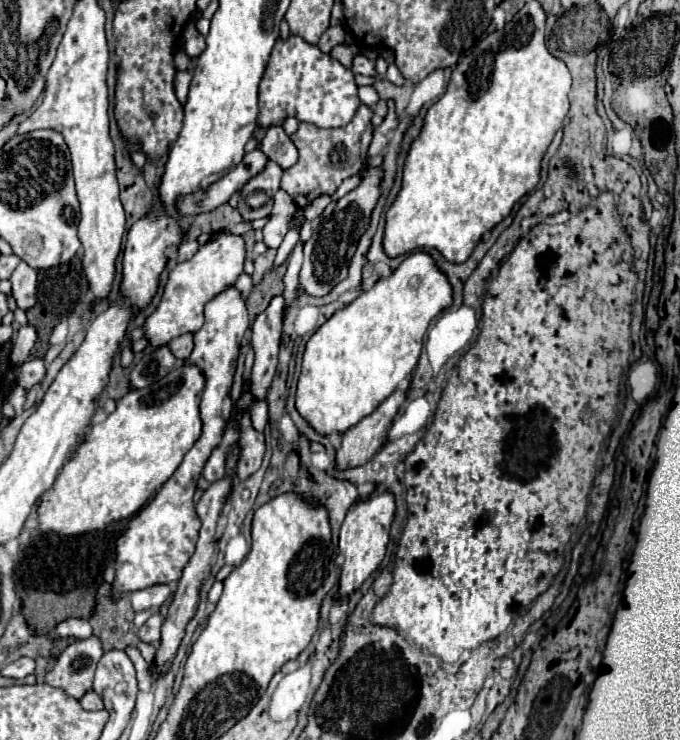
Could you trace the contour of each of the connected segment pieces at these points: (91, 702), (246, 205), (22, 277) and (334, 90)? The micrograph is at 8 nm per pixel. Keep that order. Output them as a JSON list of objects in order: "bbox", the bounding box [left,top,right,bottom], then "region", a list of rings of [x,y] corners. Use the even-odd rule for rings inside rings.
[{"bbox":[82,692,104,710],"region":[[[88,692],[88,694],[84,694],[84,698],[82,698],[82,708],[84,710],[102,710],[104,706],[102,706],[102,700],[100,700],[100,696],[96,696],[96,692]]]},{"bbox":[238,160,282,222],"region":[[[268,160],[266,170],[244,186],[238,200],[238,212],[242,214],[244,220],[252,222],[270,216],[274,194],[280,188],[280,178],[282,178],[282,168],[276,162]]]},{"bbox":[12,262,38,310],"region":[[[20,262],[14,270],[12,278],[12,296],[16,298],[18,308],[28,310],[36,302],[36,286],[38,286],[38,272],[30,268],[26,262]]]},{"bbox":[258,34,360,128],"region":[[[290,34],[288,40],[276,40],[266,64],[266,72],[260,80],[258,128],[282,126],[288,116],[320,128],[340,128],[354,118],[358,106],[360,98],[356,92],[354,74],[348,68],[300,36]]]}]

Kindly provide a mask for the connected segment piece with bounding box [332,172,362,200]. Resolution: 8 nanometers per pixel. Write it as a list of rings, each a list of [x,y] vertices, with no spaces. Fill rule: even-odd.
[[[358,172],[358,174],[354,174],[354,176],[350,176],[350,178],[346,178],[344,182],[342,182],[342,186],[338,188],[338,192],[332,196],[332,200],[338,200],[338,198],[342,198],[344,194],[348,194],[350,190],[354,190],[356,188],[356,184],[360,184],[362,182],[362,174]]]

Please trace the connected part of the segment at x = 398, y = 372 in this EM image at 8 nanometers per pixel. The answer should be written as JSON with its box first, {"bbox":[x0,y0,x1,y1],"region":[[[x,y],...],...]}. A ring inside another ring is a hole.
{"bbox":[296,252,452,436],"region":[[[416,252],[416,254],[410,254],[394,272],[392,276],[388,278],[380,278],[368,292],[362,292],[352,304],[348,304],[346,308],[338,310],[326,324],[322,324],[314,336],[308,340],[306,344],[306,352],[304,352],[304,360],[302,360],[302,372],[300,372],[300,378],[298,378],[298,390],[296,390],[296,410],[300,412],[300,416],[322,436],[330,436],[334,432],[338,434],[344,434],[350,426],[358,424],[364,416],[372,414],[380,402],[384,402],[410,374],[412,370],[416,368],[418,360],[420,360],[420,352],[422,352],[422,338],[426,334],[426,328],[430,324],[432,318],[436,318],[440,312],[444,312],[448,306],[452,304],[452,288],[448,288],[448,280],[444,280],[444,274],[436,268],[432,256],[424,254],[424,252]]]}

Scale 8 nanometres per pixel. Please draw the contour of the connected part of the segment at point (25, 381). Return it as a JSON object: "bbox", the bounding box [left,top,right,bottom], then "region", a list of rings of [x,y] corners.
{"bbox":[20,358,46,392],"region":[[[34,358],[30,362],[24,362],[22,368],[20,368],[20,386],[28,392],[34,384],[42,382],[46,376],[46,368],[44,368],[44,362],[40,358]]]}

